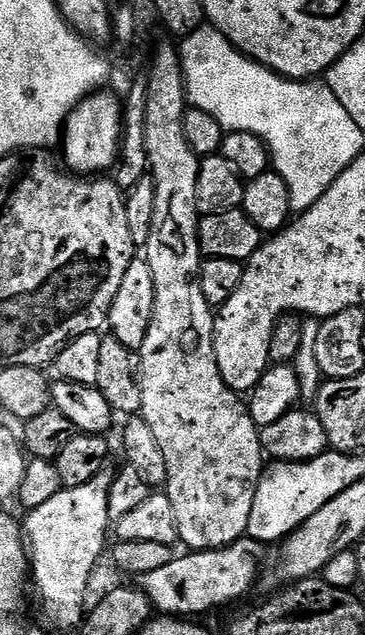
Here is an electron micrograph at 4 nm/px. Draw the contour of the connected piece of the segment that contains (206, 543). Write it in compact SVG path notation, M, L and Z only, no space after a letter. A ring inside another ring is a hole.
M161 43L153 51L153 64L147 67L149 76L149 88L147 89L147 113L146 113L146 157L148 159L148 174L151 178L153 189L153 223L149 226L149 239L143 244L143 257L151 265L151 277L155 279L155 309L151 317L151 325L147 329L147 337L143 341L139 352L139 382L141 384L141 409L139 415L145 419L151 427L159 448L166 458L167 494L171 506L175 509L175 525L177 526L178 540L186 543L190 552L214 551L220 547L230 547L237 539L242 538L247 532L247 521L251 517L251 501L255 501L255 489L261 480L263 470L263 450L261 448L261 433L257 422L249 415L246 400L238 392L232 391L223 381L221 370L215 357L213 348L213 320L214 308L209 306L203 297L195 278L201 270L203 256L201 246L197 240L197 225L199 212L195 201L195 181L199 177L199 165L201 159L193 152L191 145L187 145L187 137L183 137L183 117L187 110L187 96L185 93L185 78L181 68L181 53L176 46L169 43Z

